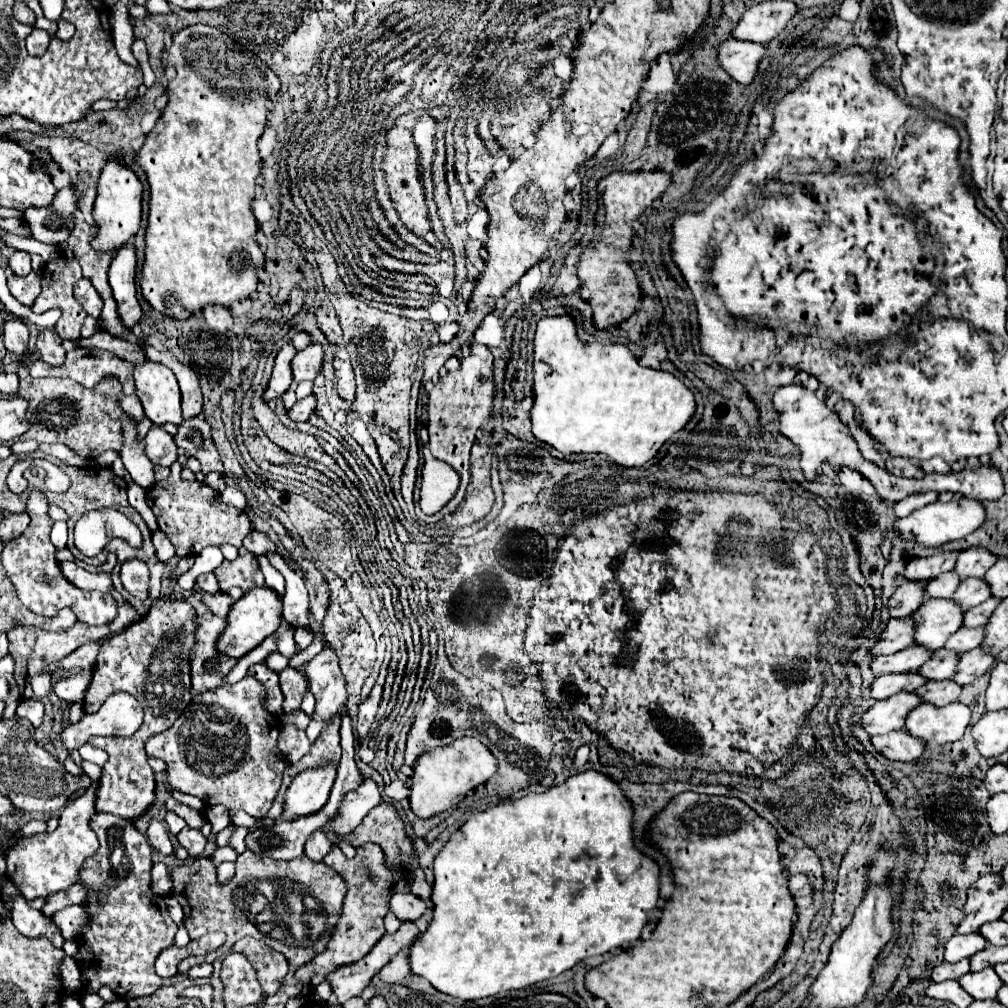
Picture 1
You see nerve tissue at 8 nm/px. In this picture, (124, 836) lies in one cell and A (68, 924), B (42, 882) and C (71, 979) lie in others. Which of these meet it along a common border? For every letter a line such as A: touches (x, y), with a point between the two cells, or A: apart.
A: touches (87, 924)
B: touches (96, 849)
C: touches (80, 973)

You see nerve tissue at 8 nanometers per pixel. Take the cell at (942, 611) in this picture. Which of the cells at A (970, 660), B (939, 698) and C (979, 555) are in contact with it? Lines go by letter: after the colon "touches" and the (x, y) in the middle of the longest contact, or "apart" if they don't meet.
A: apart
B: apart
C: apart

